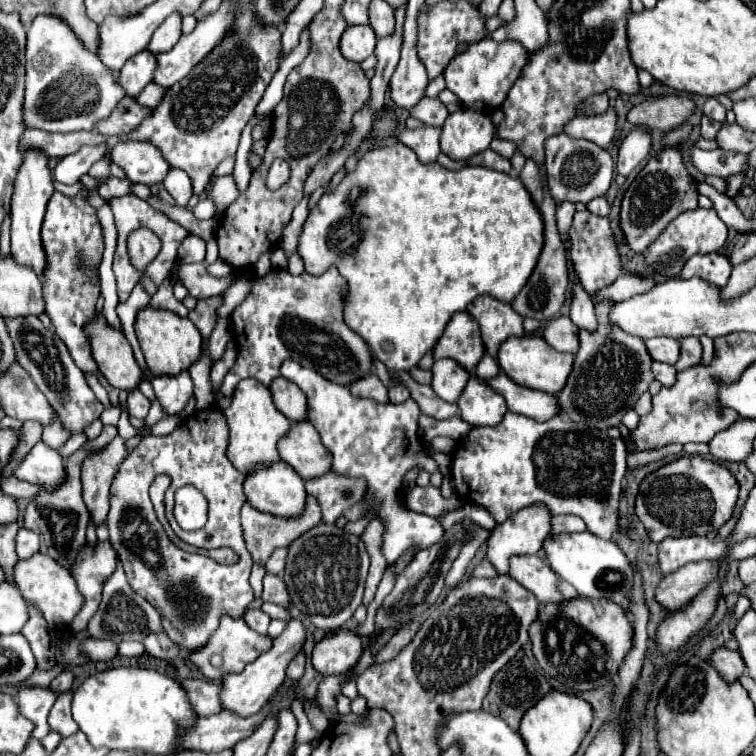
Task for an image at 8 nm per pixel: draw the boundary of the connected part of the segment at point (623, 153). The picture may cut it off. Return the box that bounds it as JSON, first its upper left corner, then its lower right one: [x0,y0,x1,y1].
[617,128,651,176]

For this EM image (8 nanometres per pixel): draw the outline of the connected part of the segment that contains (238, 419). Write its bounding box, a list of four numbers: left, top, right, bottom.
[223,378,291,474]

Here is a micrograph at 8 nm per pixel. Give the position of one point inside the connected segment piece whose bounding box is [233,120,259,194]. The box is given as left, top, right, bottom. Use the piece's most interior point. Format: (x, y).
(242, 172)

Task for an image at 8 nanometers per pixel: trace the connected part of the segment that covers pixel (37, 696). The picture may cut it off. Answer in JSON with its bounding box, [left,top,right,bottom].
[19,688,55,740]

